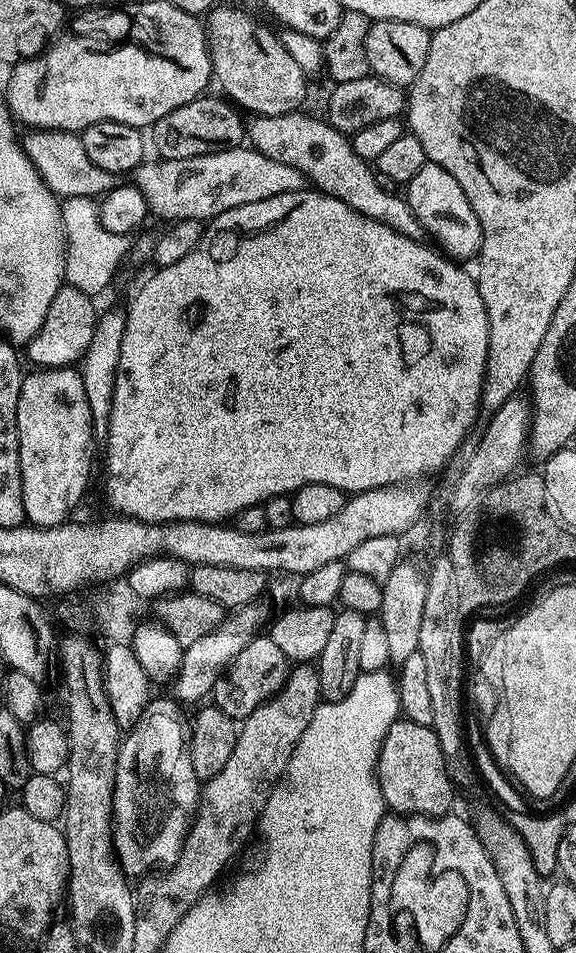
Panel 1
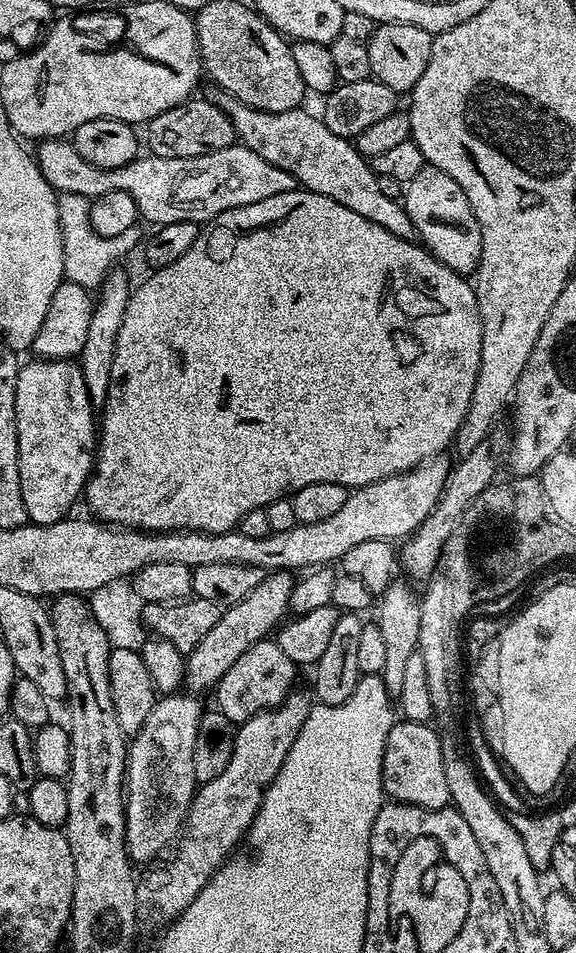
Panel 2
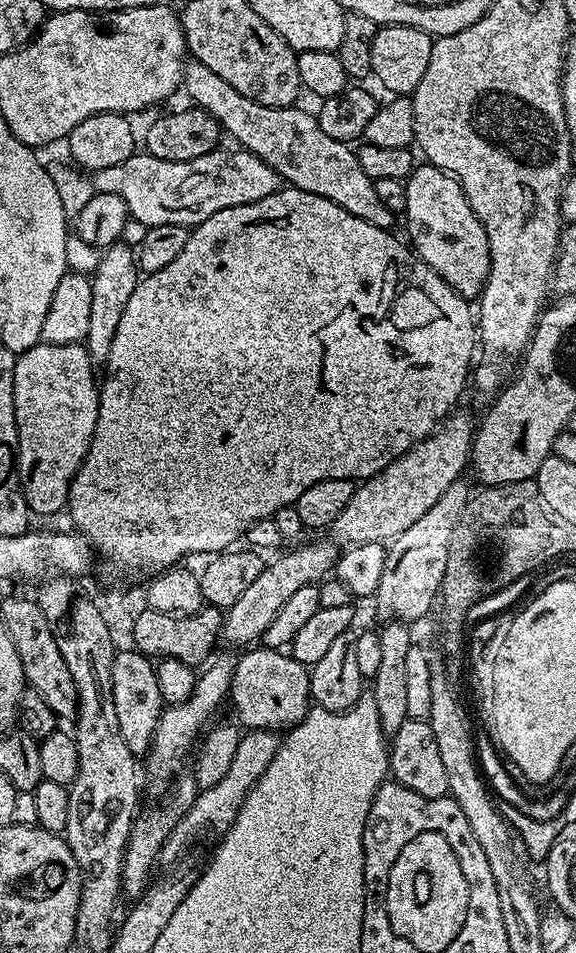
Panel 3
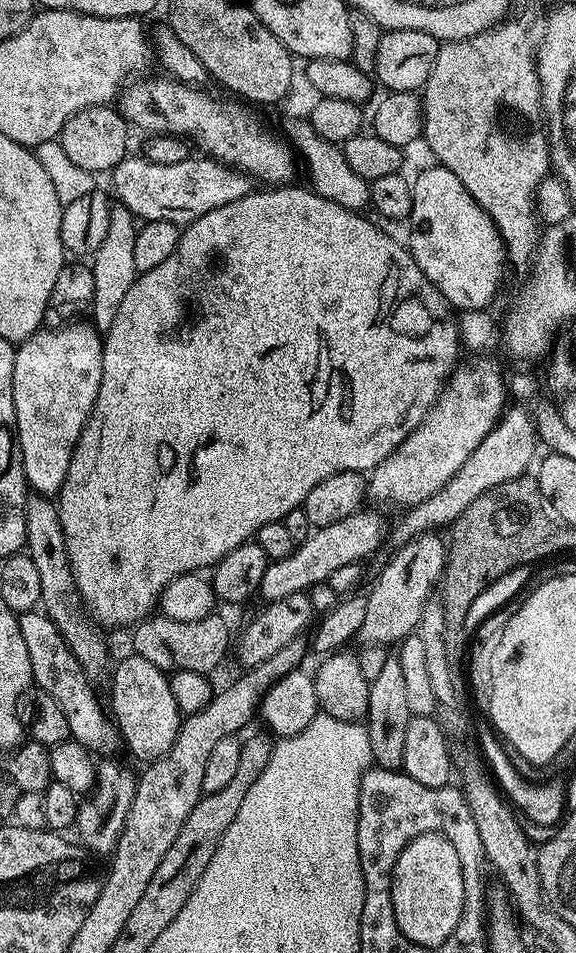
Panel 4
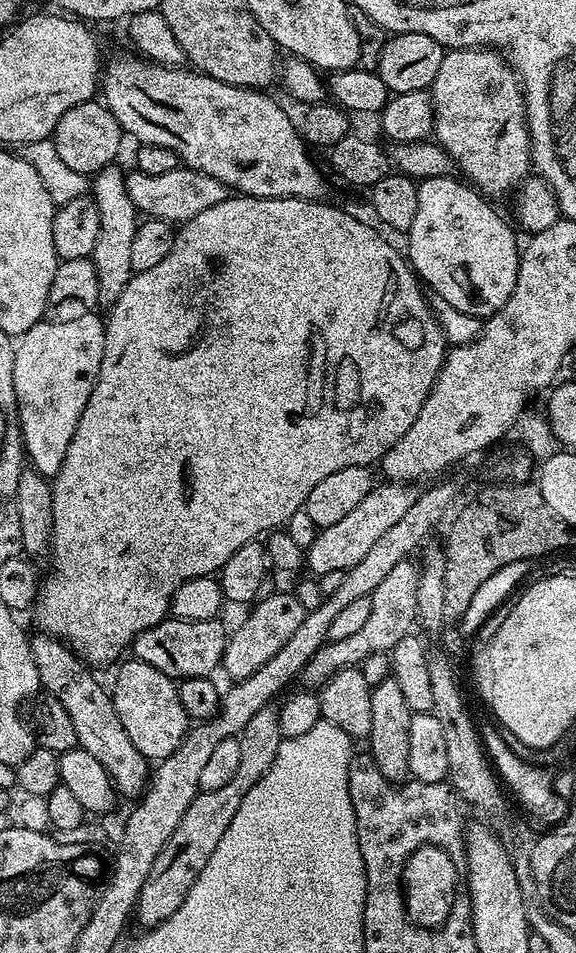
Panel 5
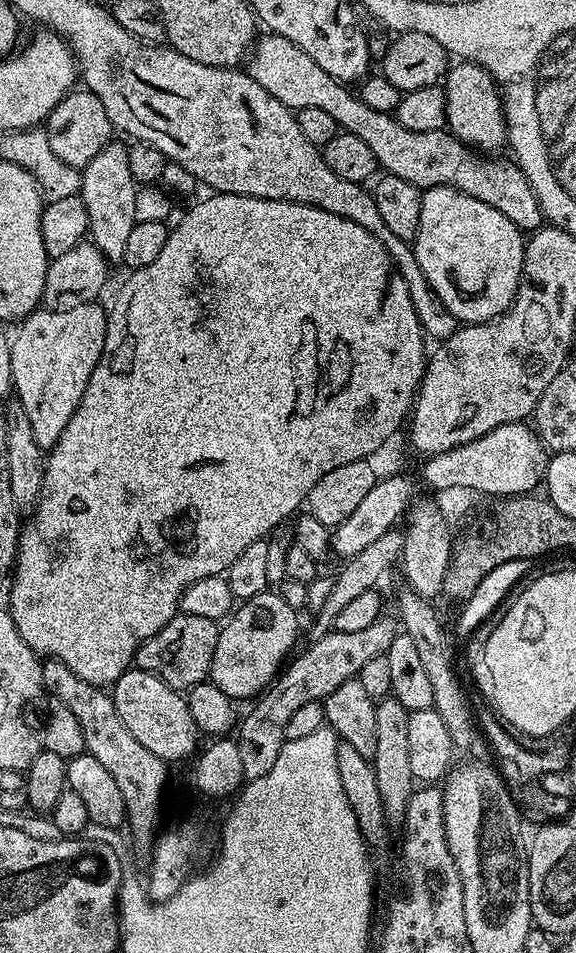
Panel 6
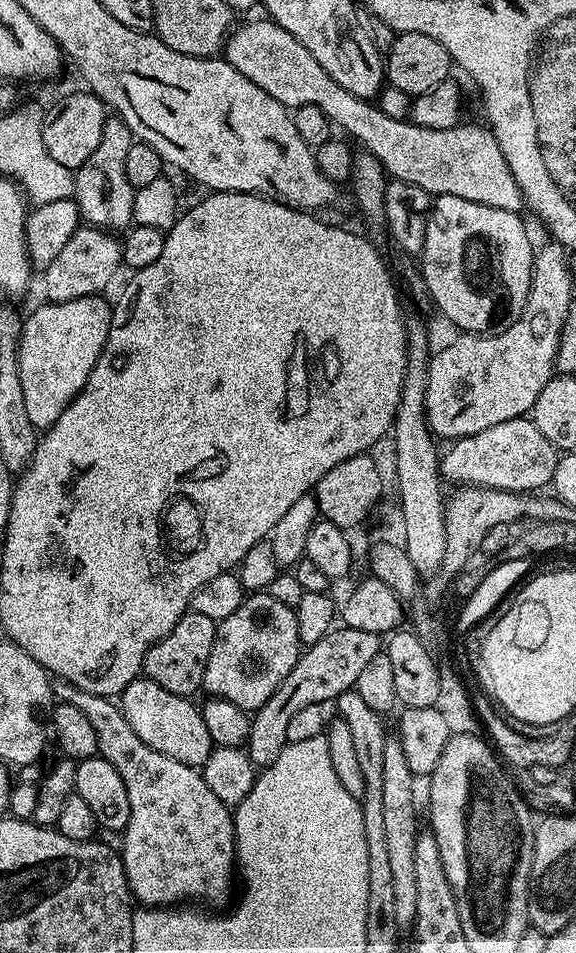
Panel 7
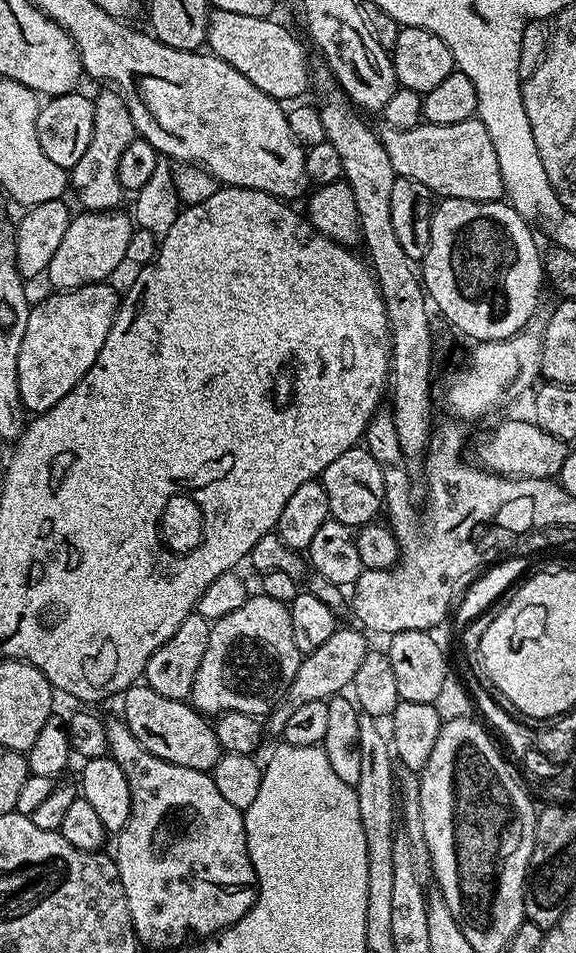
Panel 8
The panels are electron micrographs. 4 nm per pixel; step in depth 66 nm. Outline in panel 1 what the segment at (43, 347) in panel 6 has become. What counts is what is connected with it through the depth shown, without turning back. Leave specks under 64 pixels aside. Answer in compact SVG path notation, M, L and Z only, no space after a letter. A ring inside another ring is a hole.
M75 367L47 368L34 370L33 373L23 377L18 394L18 414L16 415L16 433L18 434L18 454L20 455L20 469L22 470L22 506L24 507L24 519L29 525L37 528L59 528L61 524L69 523L72 511L80 504L84 491L88 488L88 479L92 476L92 419L90 418L90 406L86 403L86 386L82 386L82 378Z

